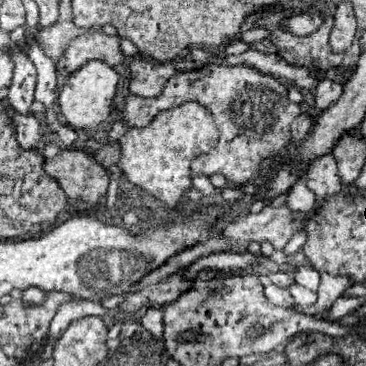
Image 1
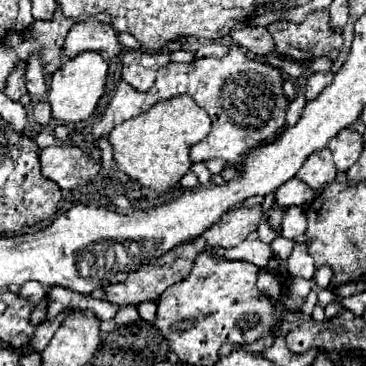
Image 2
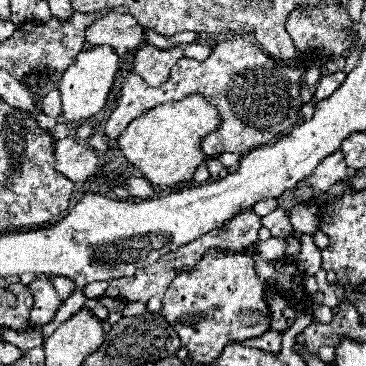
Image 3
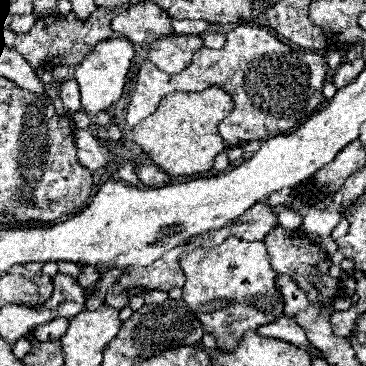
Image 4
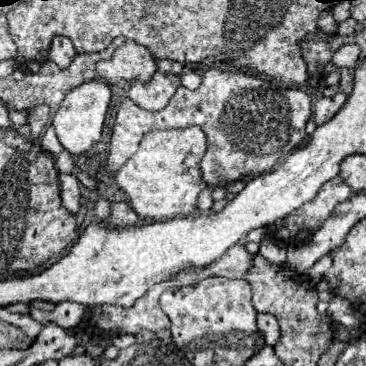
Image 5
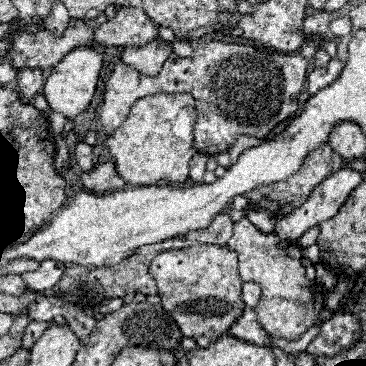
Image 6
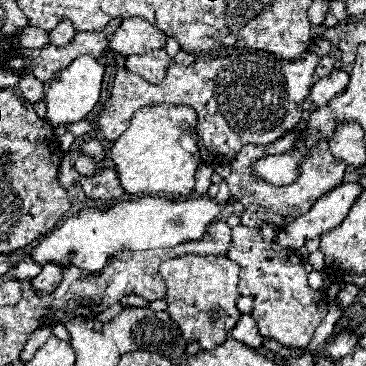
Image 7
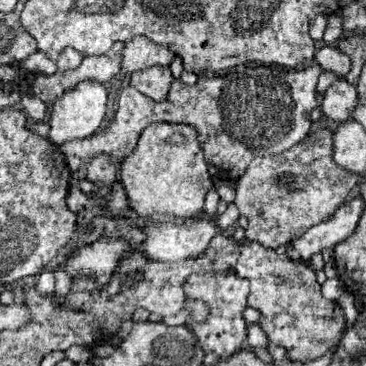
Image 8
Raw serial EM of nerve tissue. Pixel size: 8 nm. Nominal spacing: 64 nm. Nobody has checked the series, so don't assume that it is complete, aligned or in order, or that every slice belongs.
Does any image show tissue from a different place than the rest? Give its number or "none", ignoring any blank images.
none

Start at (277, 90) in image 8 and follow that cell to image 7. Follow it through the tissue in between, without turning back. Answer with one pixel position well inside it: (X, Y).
(251, 99)

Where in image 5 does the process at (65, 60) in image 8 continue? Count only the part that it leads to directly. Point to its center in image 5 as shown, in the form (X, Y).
(62, 53)

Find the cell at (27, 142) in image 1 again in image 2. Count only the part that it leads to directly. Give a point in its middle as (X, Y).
(11, 112)

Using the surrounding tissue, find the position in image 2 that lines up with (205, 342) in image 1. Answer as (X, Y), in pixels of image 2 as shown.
(202, 332)

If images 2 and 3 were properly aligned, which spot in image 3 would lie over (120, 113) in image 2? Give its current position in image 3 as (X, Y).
(134, 107)

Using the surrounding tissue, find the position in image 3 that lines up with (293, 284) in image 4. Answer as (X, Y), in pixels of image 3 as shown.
(271, 297)

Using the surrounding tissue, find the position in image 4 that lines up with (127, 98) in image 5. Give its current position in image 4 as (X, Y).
(146, 57)

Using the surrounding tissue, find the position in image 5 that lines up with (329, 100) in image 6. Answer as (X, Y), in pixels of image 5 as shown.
(336, 130)

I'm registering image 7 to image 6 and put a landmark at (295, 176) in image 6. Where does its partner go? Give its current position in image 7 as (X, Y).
(299, 185)

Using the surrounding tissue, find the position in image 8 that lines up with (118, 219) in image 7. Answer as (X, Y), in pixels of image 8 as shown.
(130, 237)

